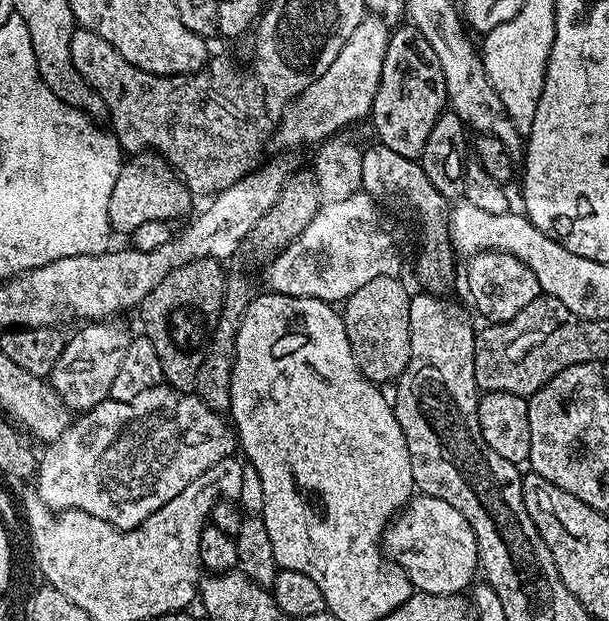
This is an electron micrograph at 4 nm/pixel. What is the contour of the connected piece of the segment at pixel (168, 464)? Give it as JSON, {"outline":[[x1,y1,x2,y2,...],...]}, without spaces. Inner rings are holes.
{"outline":[[163,383,140,395,136,395,136,399,131,401,112,401,107,399,96,407,85,410,81,415,75,416,71,420,70,426,66,428,64,435,60,435,58,441,47,444,43,449,46,450,40,453,40,460,36,465,37,496,41,501,49,509,55,511,79,509,88,515,96,515,96,519,104,519,108,524,115,525,117,529,125,531,142,525,144,519,148,519,148,515,152,515,160,507,164,507,164,503,168,503,168,499,176,499,176,495,180,495,180,491,184,491,184,487,188,487,188,483,192,483,200,475,208,472,216,463,220,463,220,459,231,456,235,452,234,449,236,449,236,434,231,422,221,412,208,407,208,403,202,401,197,395,184,395,183,390,172,389,169,385]]}

